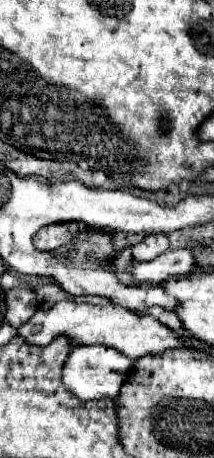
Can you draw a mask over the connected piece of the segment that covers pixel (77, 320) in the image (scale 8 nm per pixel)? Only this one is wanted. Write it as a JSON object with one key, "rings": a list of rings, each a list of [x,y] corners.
{"rings":[[[60,301],[50,309],[38,309],[28,323],[18,329],[18,335],[32,347],[46,347],[58,337],[66,337],[72,347],[80,345],[106,345],[122,351],[126,357],[142,357],[148,353],[160,353],[172,347],[182,347],[178,337],[152,315],[134,315],[120,305],[86,305]]]}

